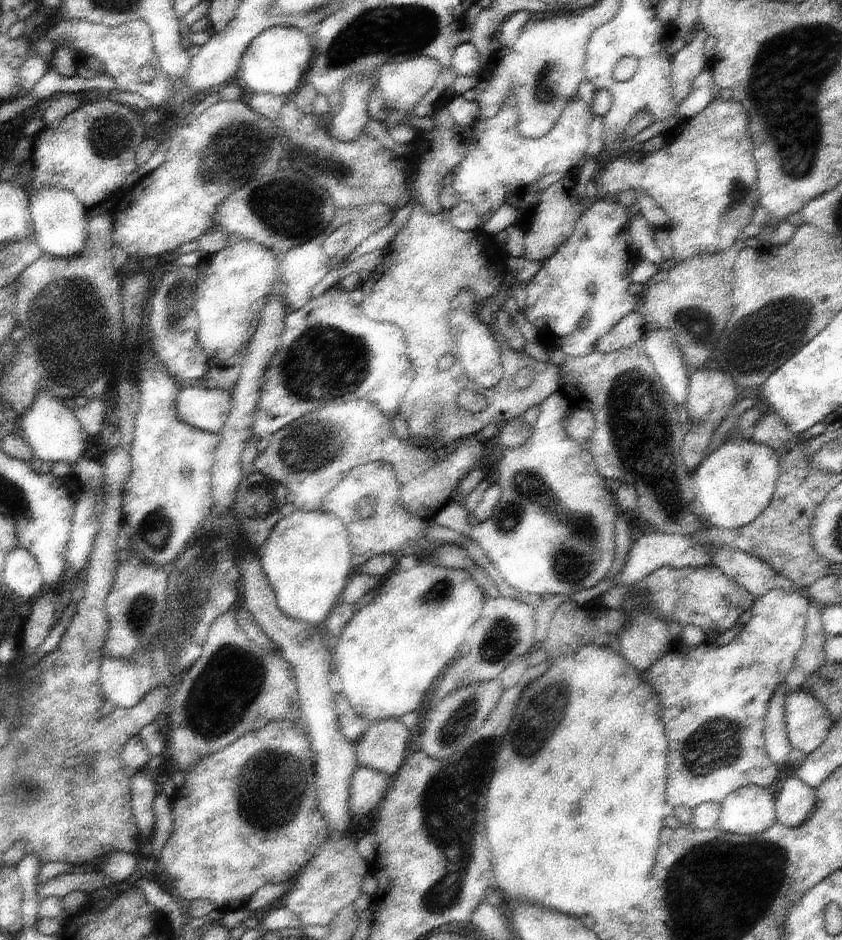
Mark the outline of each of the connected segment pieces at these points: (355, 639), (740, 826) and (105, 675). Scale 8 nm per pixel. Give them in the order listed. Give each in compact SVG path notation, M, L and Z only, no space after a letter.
M427 560L413 570L391 574L377 594L365 604L343 630L333 652L333 670L337 670L343 694L349 706L365 722L379 722L397 718L401 720L409 712L421 712L419 706L427 704L427 690L433 682L451 666L451 662L463 654L463 642L469 638L471 626L481 616L485 604L485 592L471 580L467 570L443 568L441 564Z
M741 786L721 802L717 826L737 836L759 836L777 824L775 794L761 786Z
M139 650L135 660L105 656L99 668L99 682L105 696L117 708L133 708L157 686L153 662L147 650Z

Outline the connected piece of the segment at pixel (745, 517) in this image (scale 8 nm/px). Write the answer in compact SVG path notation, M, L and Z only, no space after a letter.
M731 438L725 440L713 454L697 466L693 474L695 500L699 500L699 516L705 526L737 530L761 516L761 512L773 500L773 492L779 480L779 456L767 446L753 440Z

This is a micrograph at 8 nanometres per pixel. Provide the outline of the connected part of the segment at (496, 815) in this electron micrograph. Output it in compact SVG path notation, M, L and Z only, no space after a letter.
M589 644L575 654L549 658L555 660L549 672L529 684L517 702L515 718L505 732L501 754L497 756L497 764L487 788L485 832L493 858L495 886L507 902L535 904L575 918L609 916L609 912L617 912L617 908L621 908L621 912L629 912L629 908L637 908L637 904L641 904L641 900L647 896L647 884L657 856L663 818L667 814L667 738L663 730L665 726L661 724L661 704L655 690L641 678L641 672L609 646L603 648Z

